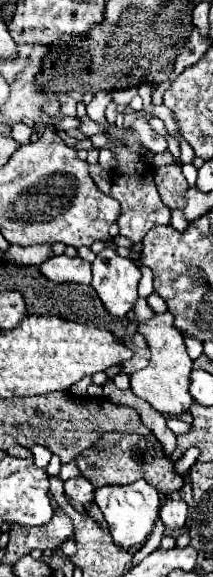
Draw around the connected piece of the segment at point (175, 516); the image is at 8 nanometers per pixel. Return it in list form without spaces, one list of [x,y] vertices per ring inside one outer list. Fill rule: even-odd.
[[[173,498],[173,500],[167,500],[167,502],[161,506],[159,518],[161,518],[161,522],[163,522],[167,528],[175,530],[175,528],[183,528],[183,526],[185,526],[187,512],[189,512],[187,504],[185,504],[183,500],[179,500],[179,498]]]

